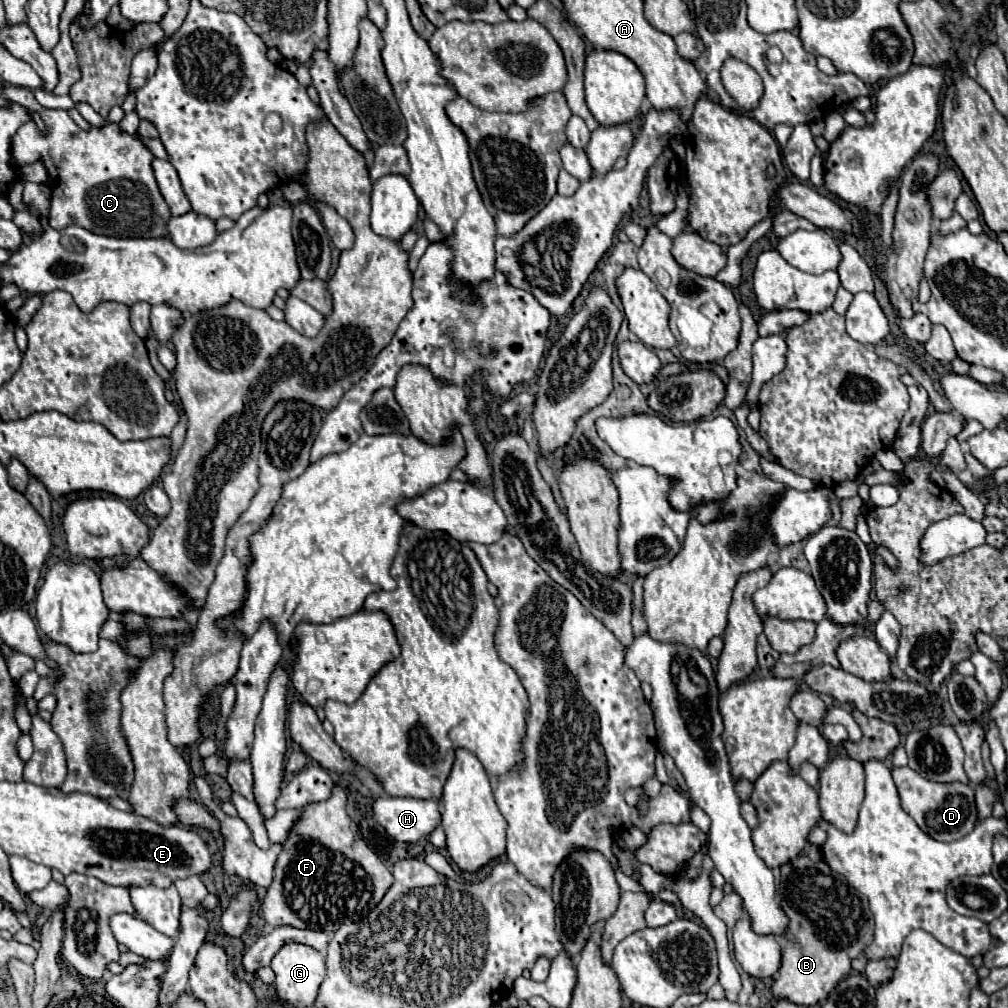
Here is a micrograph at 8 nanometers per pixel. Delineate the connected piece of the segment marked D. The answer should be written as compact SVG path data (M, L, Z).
M896 767L892 769L894 783L898 787L902 809L916 821L916 825L934 837L936 841L954 841L968 835L974 825L978 823L978 811L974 803L974 789L964 783L934 783L920 777L910 767Z

